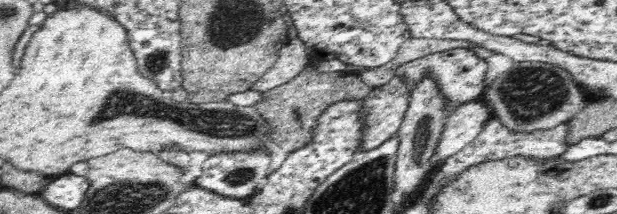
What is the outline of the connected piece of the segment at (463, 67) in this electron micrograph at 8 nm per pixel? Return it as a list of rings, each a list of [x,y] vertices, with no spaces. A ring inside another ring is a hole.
[[[456,48],[436,54],[429,54],[413,62],[408,62],[398,66],[394,75],[399,75],[403,78],[407,88],[412,92],[412,88],[429,74],[434,79],[437,89],[440,90],[440,95],[446,99],[446,115],[452,110],[452,107],[458,107],[465,103],[479,101],[485,94],[488,86],[484,84],[488,64],[482,58],[478,58],[476,53],[466,48]]]

